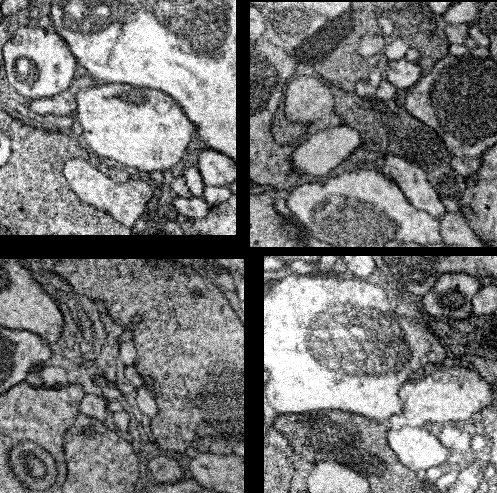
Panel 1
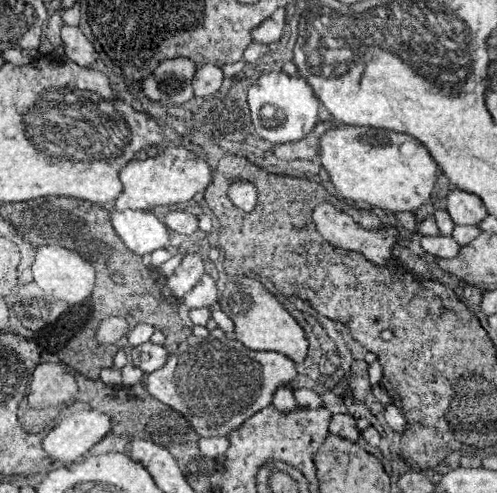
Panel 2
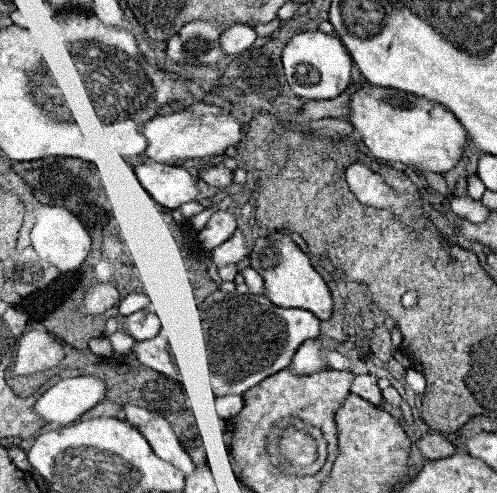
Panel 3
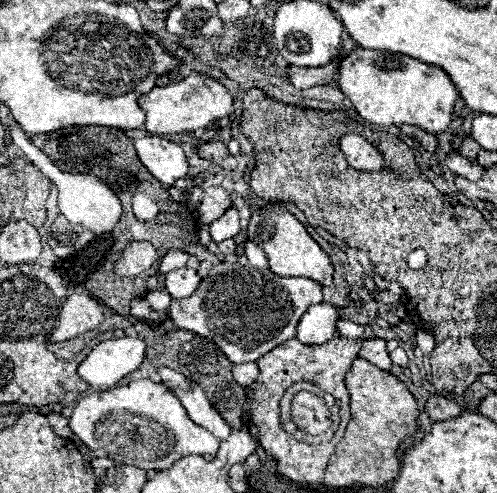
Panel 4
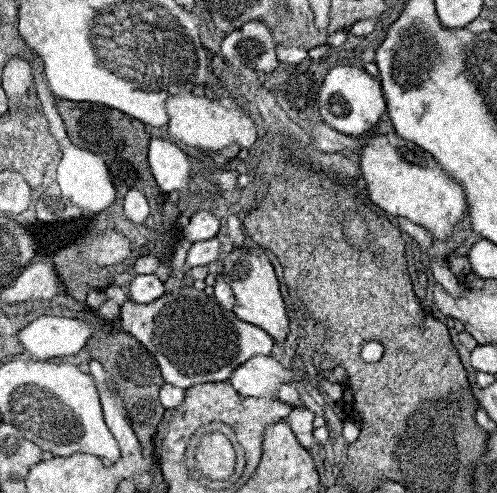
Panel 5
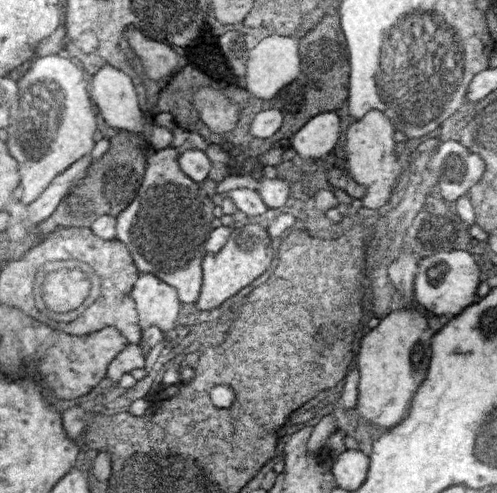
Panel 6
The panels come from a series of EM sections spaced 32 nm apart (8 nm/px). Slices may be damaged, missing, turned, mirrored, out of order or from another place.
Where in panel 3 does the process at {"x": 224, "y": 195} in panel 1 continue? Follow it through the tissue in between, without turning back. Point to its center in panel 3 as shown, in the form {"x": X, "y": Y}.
{"x": 492, "y": 200}

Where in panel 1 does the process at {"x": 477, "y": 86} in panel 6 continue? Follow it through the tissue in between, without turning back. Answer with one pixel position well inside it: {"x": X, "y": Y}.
{"x": 360, "y": 262}

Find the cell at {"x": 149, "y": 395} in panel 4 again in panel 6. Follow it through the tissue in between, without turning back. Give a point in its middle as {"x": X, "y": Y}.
{"x": 51, "y": 124}

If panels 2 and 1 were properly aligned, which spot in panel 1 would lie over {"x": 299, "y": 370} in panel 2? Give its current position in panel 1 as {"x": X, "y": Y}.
{"x": 51, "y": 349}

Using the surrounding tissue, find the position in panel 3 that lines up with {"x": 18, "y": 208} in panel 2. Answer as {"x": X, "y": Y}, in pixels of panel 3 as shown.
{"x": 28, "y": 167}

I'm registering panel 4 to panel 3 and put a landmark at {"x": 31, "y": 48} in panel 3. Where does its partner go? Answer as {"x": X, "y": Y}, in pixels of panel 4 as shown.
{"x": 47, "y": 17}

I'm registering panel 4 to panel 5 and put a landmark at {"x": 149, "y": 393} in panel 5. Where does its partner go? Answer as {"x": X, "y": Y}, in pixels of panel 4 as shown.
{"x": 223, "y": 378}

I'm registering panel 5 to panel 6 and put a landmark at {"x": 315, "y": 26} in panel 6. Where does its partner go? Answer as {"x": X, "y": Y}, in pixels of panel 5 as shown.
{"x": 64, "y": 124}

